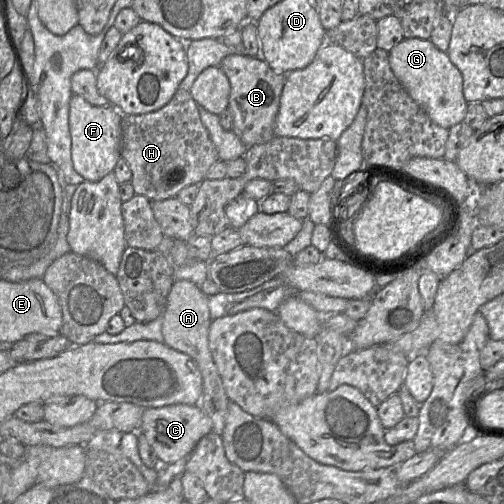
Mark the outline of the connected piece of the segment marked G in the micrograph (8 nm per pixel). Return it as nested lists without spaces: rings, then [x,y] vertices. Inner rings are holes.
[[[404,38],[389,51],[389,63],[397,80],[434,123],[449,129],[464,120],[468,103],[463,95],[462,74],[451,62],[447,52],[439,50],[430,39]]]

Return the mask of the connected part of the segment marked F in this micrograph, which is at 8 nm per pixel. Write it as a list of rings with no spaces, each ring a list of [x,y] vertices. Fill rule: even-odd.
[[[72,95],[69,107],[71,160],[74,170],[88,182],[98,182],[111,173],[120,158],[122,114],[115,108],[93,106],[79,95]]]

